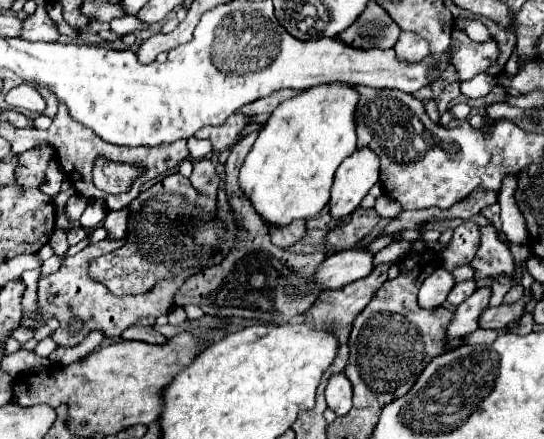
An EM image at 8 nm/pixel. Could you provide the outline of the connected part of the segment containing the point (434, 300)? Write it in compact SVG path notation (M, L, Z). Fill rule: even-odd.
M437 267L421 285L419 289L419 305L425 307L425 309L433 309L433 307L439 307L445 303L447 299L447 293L453 289L455 285L455 279L453 275L443 269L443 267Z

